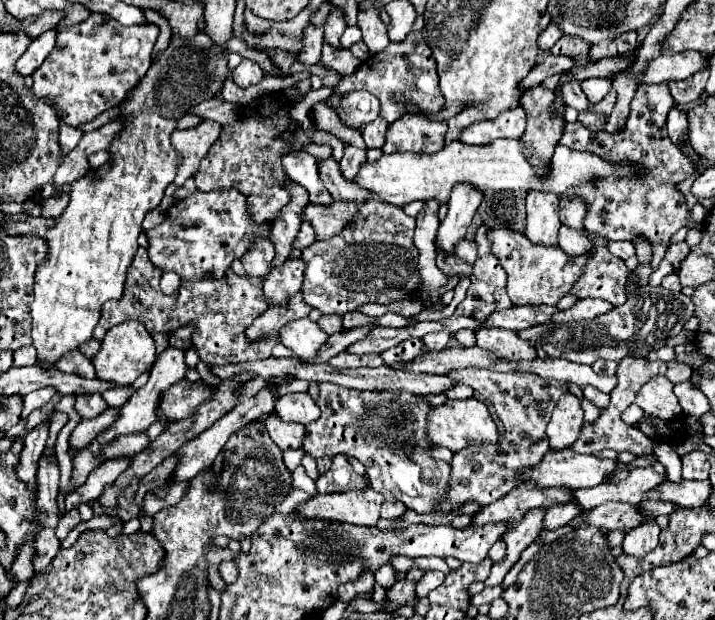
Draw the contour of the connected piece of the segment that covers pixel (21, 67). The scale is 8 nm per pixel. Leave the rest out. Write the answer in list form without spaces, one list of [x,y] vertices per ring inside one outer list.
[[[55,30],[43,32],[39,38],[33,40],[33,44],[27,48],[27,52],[17,60],[17,70],[23,76],[33,74],[43,64],[43,60],[49,56],[49,52],[55,46],[55,34],[57,34]]]

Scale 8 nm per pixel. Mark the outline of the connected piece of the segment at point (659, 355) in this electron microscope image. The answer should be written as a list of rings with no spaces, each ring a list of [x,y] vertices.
[[[667,345],[661,347],[660,349],[657,350],[652,350],[649,352],[647,355],[647,359],[650,361],[666,361],[669,362],[673,359],[675,359],[675,351],[673,348],[668,347]]]

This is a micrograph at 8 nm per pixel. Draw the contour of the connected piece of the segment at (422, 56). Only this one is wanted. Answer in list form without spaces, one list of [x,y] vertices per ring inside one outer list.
[[[411,32],[407,40],[399,44],[389,44],[379,54],[373,54],[351,76],[341,76],[335,70],[325,72],[321,64],[307,66],[299,61],[293,64],[287,75],[298,72],[317,74],[325,86],[333,88],[333,94],[347,94],[351,90],[367,90],[375,94],[381,100],[381,118],[387,122],[395,122],[397,118],[403,116],[403,100],[407,100],[407,104],[415,104],[415,108],[423,108],[423,112],[439,112],[439,108],[443,108],[445,102],[439,90],[439,76],[437,76],[433,52],[431,48],[427,48],[427,42],[419,32]]]

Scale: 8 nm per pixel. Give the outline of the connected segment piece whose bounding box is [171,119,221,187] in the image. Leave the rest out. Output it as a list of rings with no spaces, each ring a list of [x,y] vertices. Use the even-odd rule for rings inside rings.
[[[203,120],[197,128],[175,130],[171,134],[171,144],[181,158],[177,178],[174,179],[178,187],[198,172],[201,160],[207,156],[211,144],[219,138],[221,124],[209,122],[213,120]]]

